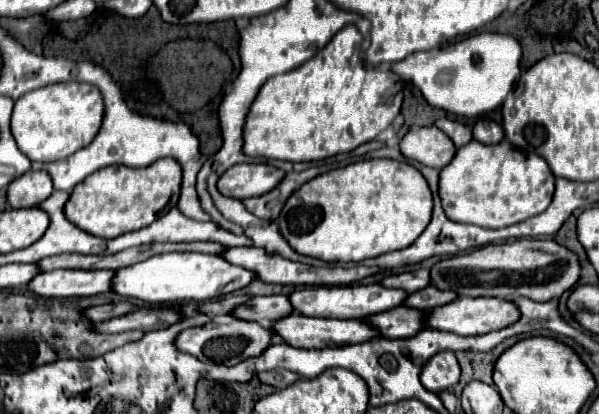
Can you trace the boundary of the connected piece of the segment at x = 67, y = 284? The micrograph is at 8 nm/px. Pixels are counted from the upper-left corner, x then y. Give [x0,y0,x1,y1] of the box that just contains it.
[29,269,113,297]

